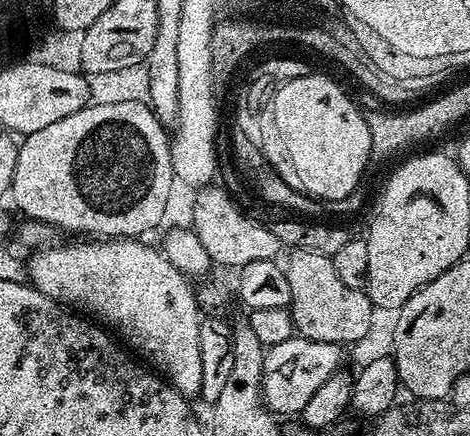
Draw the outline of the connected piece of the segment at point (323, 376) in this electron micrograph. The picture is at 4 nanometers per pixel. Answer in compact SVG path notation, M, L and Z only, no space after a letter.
M294 335L287 342L268 349L263 366L263 386L265 407L278 417L296 417L311 402L315 390L326 384L331 377L338 375L341 368L342 345L331 342L315 342L299 335Z

